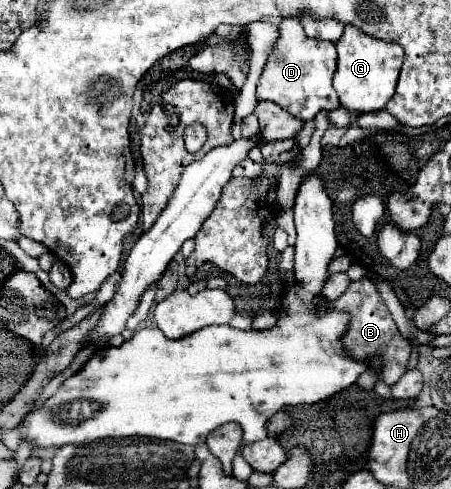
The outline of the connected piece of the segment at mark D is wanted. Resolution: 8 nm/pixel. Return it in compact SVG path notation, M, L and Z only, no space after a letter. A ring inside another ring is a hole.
M287 17L279 23L281 37L275 49L267 57L265 69L257 83L257 99L269 99L281 105L285 111L311 121L321 109L337 109L339 99L333 89L333 73L337 69L337 49L331 41L309 39L295 17Z

